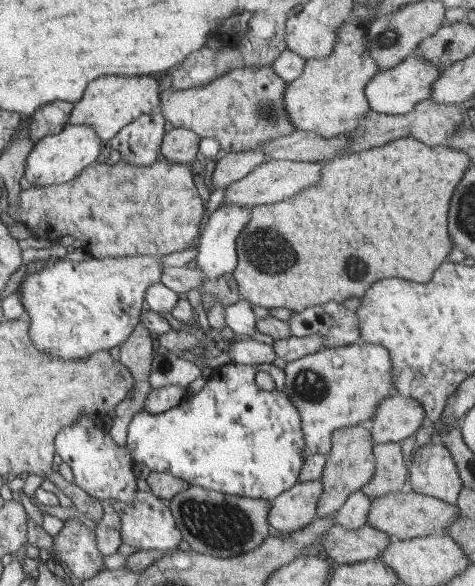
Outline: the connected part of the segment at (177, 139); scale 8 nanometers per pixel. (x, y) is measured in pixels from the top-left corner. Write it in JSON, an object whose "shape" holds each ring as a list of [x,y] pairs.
{"shape":[[[178,128],[165,133],[161,144],[161,159],[188,164],[198,154],[200,136],[190,129]]]}

